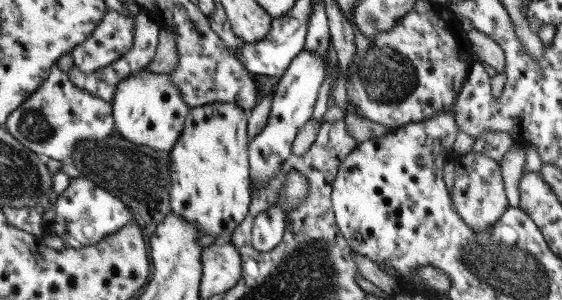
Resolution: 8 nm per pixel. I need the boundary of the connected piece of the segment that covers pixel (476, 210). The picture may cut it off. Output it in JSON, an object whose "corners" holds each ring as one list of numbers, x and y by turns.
{"corners":[[472,149,454,161,454,179,449,196,455,212,474,232,490,228,508,207,498,163,484,153,473,152]]}

